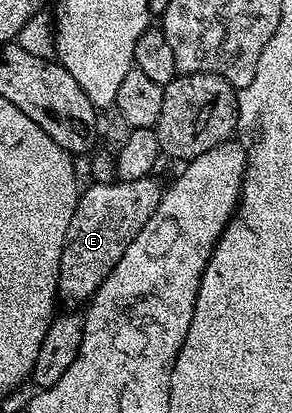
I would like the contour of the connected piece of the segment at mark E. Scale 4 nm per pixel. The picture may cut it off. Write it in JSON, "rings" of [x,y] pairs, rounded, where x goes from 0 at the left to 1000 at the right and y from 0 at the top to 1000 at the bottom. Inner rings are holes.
{"rings":[[[517,429],[479,438],[322,443],[271,470],[199,654],[199,722],[216,736],[291,736],[318,724],[397,632],[425,622],[425,603],[466,584],[466,564],[479,564],[479,554],[507,545],[507,525],[534,516],[534,496],[562,470],[558,446],[534,436]]]}

